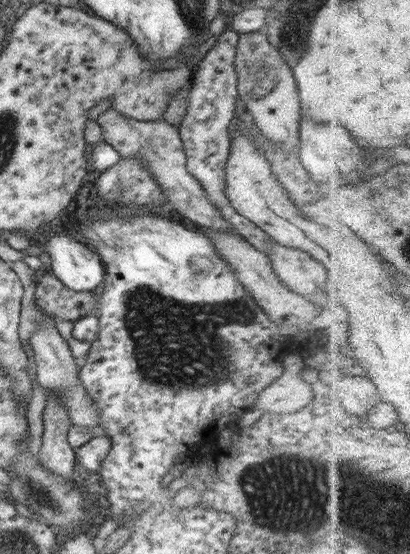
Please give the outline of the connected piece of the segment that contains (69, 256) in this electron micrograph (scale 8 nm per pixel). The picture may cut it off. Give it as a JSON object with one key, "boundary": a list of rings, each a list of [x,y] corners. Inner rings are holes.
{"boundary":[[[56,235],[41,248],[51,256],[52,274],[70,290],[99,289],[105,268],[97,252],[71,235]]]}

